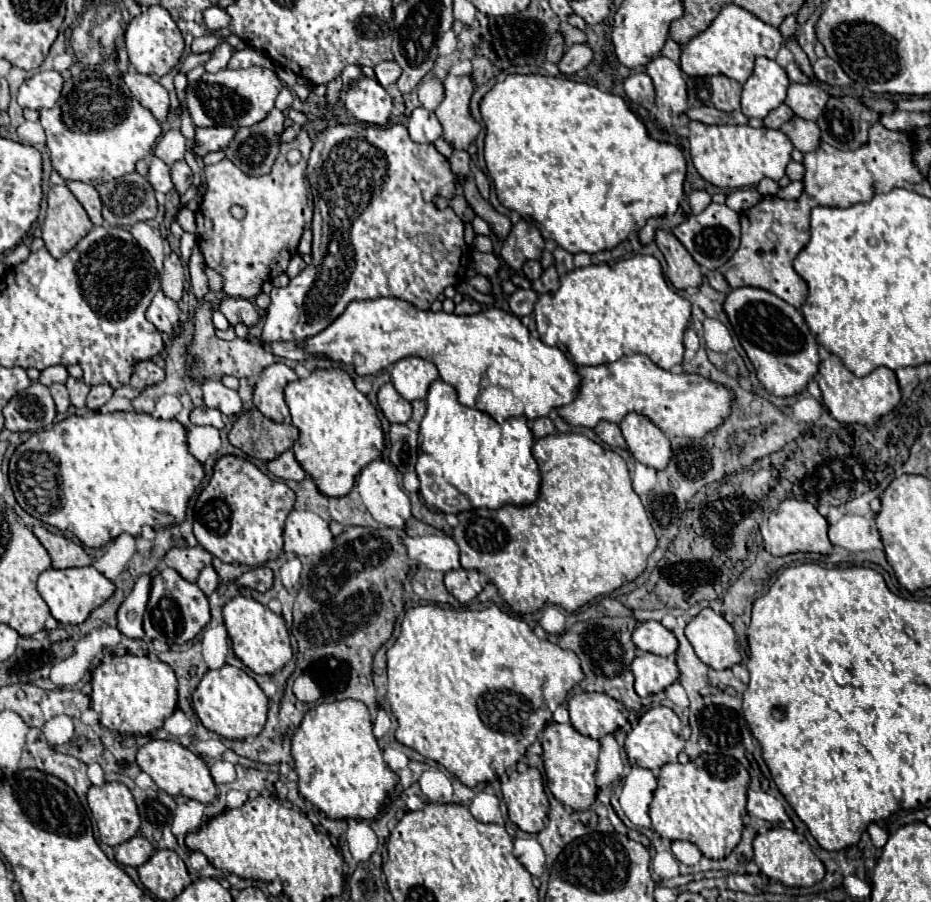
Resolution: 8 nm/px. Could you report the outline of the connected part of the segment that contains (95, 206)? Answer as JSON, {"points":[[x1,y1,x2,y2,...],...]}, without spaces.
{"points":[[70,181,68,183,68,189,74,193,74,197,82,203,82,207,86,209,90,221,94,225,102,225,102,201,100,201,100,195,96,191,94,185,88,185,88,183,82,183,82,181]]}

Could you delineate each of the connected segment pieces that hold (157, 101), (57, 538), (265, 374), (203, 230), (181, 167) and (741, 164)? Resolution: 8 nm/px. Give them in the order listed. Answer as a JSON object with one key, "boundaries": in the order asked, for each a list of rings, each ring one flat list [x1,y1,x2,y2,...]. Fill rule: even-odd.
{"boundaries":[[[126,73,124,81,142,107,146,107,158,121,166,119,166,115,170,112,169,93,158,81,142,73]],[[38,525,32,531,38,537,38,541,44,545,44,549,50,553,54,569,84,567,84,565,92,563,92,559,84,553,84,549,78,543,74,543,72,539,68,539,64,535,50,533,44,525]],[[274,363,266,367,254,385,254,407,276,423,288,421,290,413,284,401,284,389,290,381,296,379,298,375,294,373,294,369,284,363]],[[300,131,296,141,280,145,280,155,274,169,266,177,246,177,232,161,222,159,216,165,206,165,208,191,196,211,196,237,198,247,204,255,206,267,216,269,224,277,224,295,230,297,256,297,264,281,274,279,284,273,296,247,300,243,302,231,312,221,312,197,310,183,306,177,306,161,312,149,312,141,306,131],[296,147,302,151,298,165,286,163,286,151],[238,203,246,209,244,219,234,219,230,207]],[[176,161,172,165,172,181,174,181,174,187,176,187,176,191,180,195,190,189,190,185,192,185,192,169,188,167,186,161]],[[690,121,690,157,696,171,722,189,756,187,762,179,780,181,790,163,792,141,780,129,752,125,704,125]]]}

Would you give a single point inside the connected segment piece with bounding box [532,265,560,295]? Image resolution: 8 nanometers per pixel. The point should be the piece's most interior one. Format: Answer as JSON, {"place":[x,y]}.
{"place":[548,282]}

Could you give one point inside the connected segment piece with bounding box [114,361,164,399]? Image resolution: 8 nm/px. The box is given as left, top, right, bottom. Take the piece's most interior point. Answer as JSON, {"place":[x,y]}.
{"place":[145,373]}

